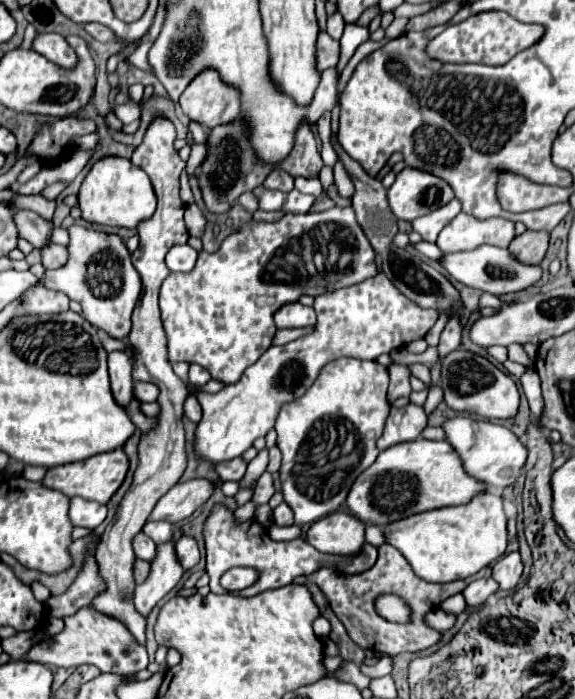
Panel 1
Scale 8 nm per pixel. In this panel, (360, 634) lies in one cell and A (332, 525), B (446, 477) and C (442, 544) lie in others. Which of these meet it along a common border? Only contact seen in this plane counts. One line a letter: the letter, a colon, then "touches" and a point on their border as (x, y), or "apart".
A: touches (364, 534)
B: touches (374, 524)
C: touches (402, 555)

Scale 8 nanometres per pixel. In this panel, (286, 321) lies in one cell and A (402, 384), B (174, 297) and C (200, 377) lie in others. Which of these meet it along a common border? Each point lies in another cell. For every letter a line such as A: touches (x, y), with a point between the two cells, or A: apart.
A: apart
B: touches (277, 308)
C: apart

